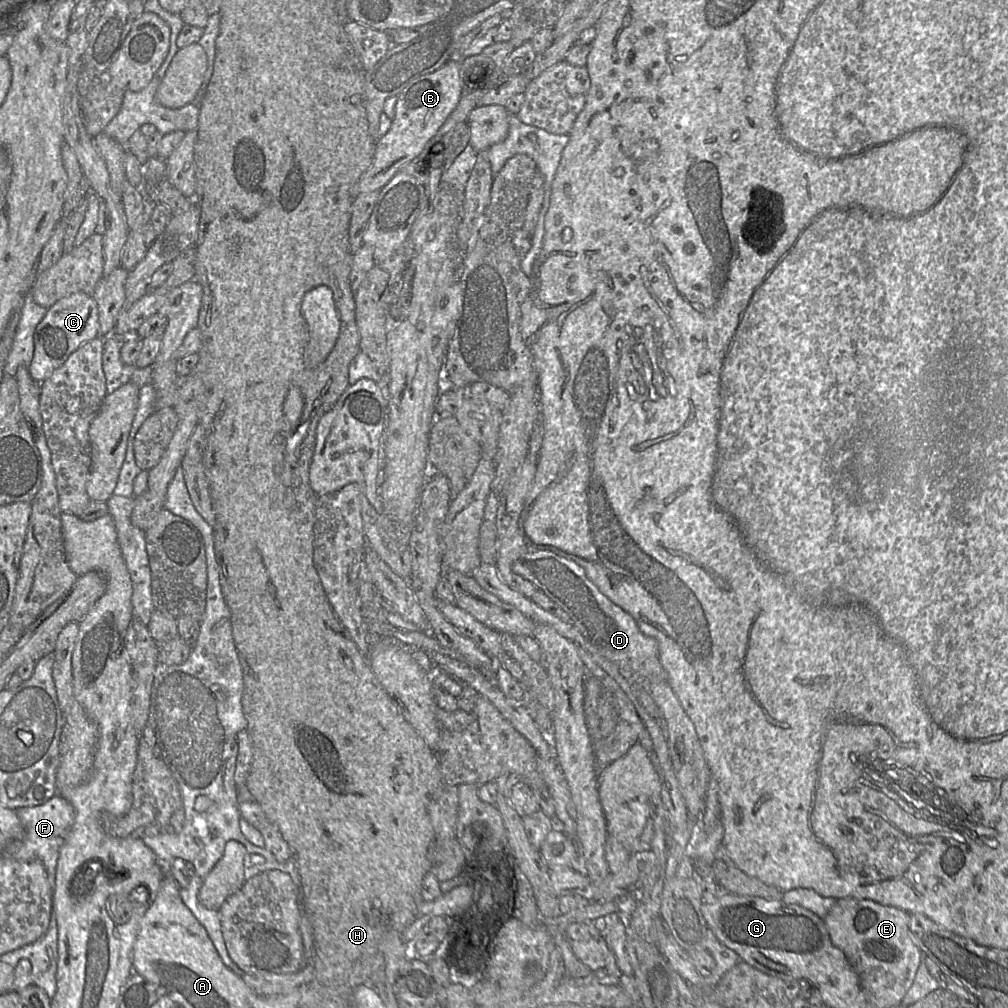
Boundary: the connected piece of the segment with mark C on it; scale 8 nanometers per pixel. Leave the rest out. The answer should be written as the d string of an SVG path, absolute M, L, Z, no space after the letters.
M78 292L58 300L48 308L34 333L34 355L29 365L33 380L43 382L84 343L99 337L99 315L92 294Z

